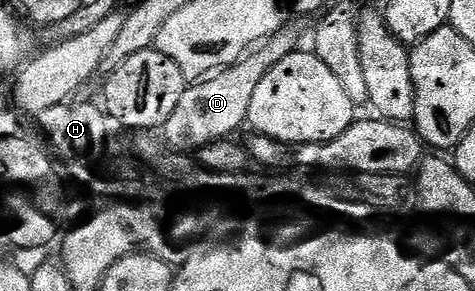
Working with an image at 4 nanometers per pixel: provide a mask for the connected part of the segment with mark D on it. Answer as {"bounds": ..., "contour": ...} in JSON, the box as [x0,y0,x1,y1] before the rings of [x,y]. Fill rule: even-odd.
{"bounds":[164,26,299,153],"contour":[[[283,26],[281,31],[271,35],[261,45],[255,46],[245,57],[230,67],[224,67],[213,75],[191,82],[176,104],[172,117],[168,117],[164,134],[173,150],[183,153],[198,153],[203,147],[218,139],[229,139],[248,120],[248,109],[252,105],[252,93],[256,93],[256,85],[264,81],[264,73],[272,69],[284,57],[299,50],[298,35],[290,28]]]}

